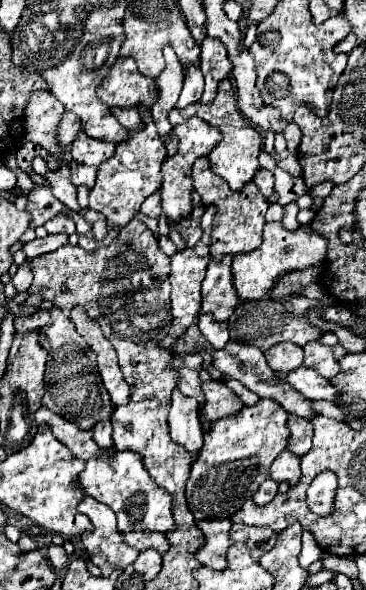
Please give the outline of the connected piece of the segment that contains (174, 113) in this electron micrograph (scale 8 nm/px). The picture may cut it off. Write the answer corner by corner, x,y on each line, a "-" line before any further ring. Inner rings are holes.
223,80
219,84
219,96
213,102
209,102
209,104
197,102
197,104
191,104
189,108
173,108
173,110
169,110
169,122
173,126
189,120
191,116
199,116
199,118
207,120
211,126
217,126
221,130
223,138
217,144
217,148
213,148
213,152
209,152
209,162
211,162
213,172
219,174
229,184
229,188
241,190
243,184
249,182
255,176
257,168
259,168
257,154
259,154
259,148
261,148
261,136
249,124
249,120
245,120
245,116
241,116
241,112
237,112
237,100
235,100
233,82
231,80

